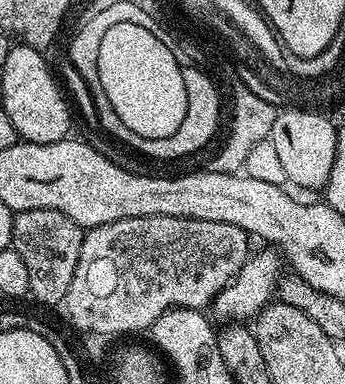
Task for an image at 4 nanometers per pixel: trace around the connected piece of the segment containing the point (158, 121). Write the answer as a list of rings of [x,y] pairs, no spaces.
[[[128,25],[114,26],[102,50],[102,83],[106,83],[112,107],[118,107],[118,115],[134,131],[142,131],[142,135],[170,135],[178,127],[187,96],[182,95],[182,79],[178,79],[178,67],[174,67],[170,51],[156,45],[155,39],[146,36],[146,31]]]

